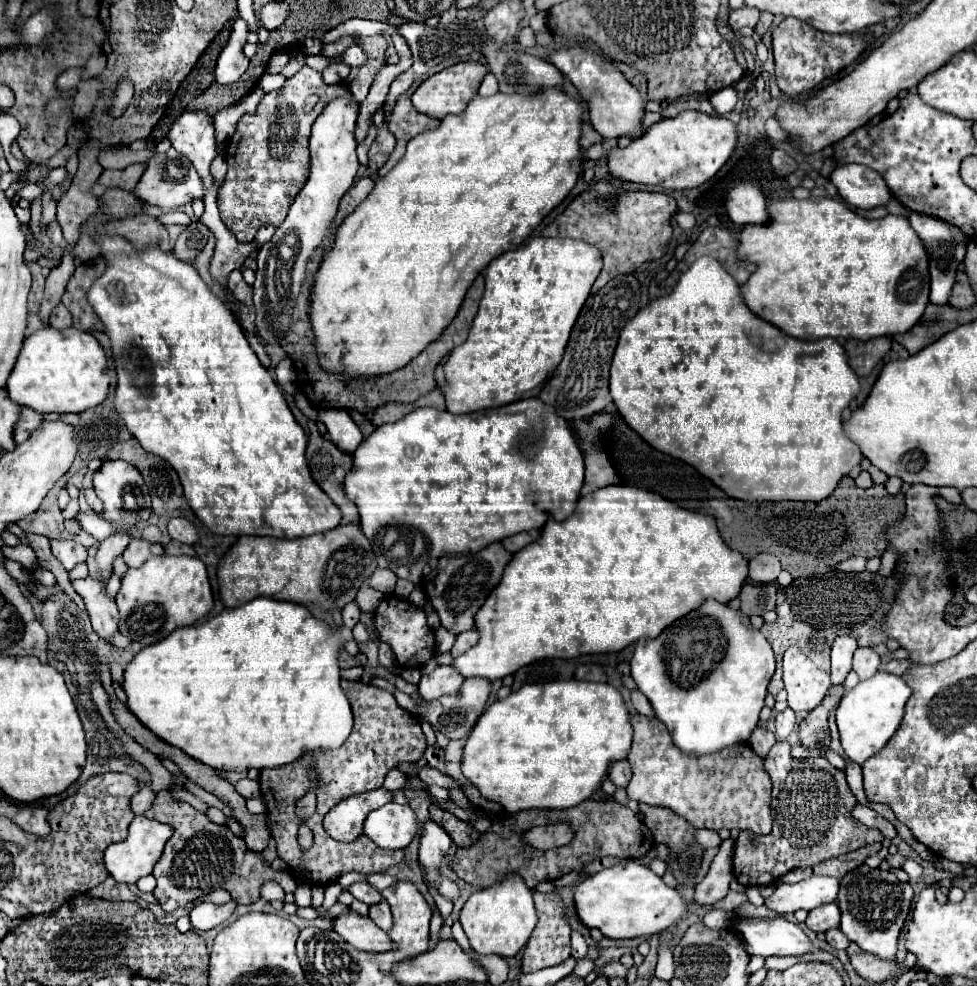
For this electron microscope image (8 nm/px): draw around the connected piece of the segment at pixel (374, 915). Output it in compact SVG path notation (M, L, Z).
M383 900L383 902L379 902L379 904L369 906L369 918L371 918L379 928L383 928L385 932L389 932L389 930L391 930L391 926L393 926L391 910L389 910L389 904L387 904L385 900Z

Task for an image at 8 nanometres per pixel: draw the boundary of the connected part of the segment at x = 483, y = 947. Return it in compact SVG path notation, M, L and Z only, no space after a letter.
M511 872L501 876L489 888L477 890L469 896L461 910L461 926L471 942L471 948L479 954L515 956L529 940L537 926L537 908L533 902L533 892L527 888L521 874Z

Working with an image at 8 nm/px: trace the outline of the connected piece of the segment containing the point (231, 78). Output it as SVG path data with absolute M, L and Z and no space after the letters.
M237 18L235 24L233 24L233 32L231 32L229 40L227 40L225 48L221 50L221 54L217 58L215 80L219 84L233 84L233 82L237 82L243 76L243 72L247 70L249 58L245 58L245 54L243 54L247 32L249 32L247 22Z

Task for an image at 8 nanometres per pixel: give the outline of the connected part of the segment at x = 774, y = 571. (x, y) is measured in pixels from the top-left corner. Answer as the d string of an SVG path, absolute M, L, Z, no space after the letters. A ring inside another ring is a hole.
M757 554L753 560L749 560L749 578L757 584L769 584L777 580L781 572L781 564L771 554Z

